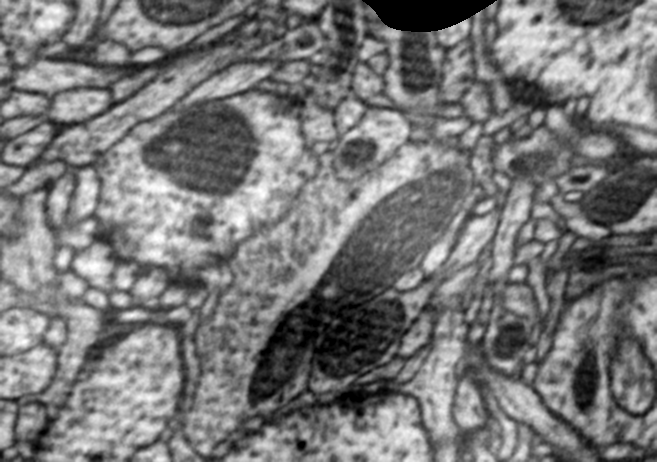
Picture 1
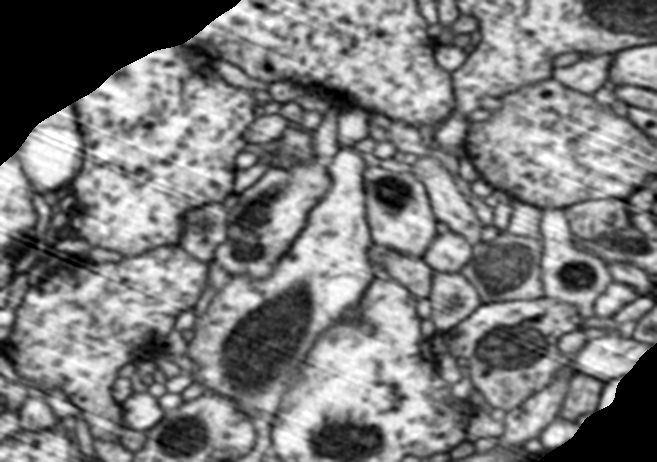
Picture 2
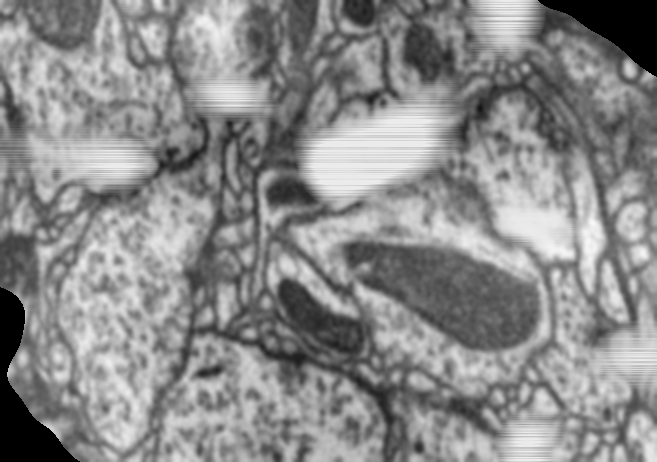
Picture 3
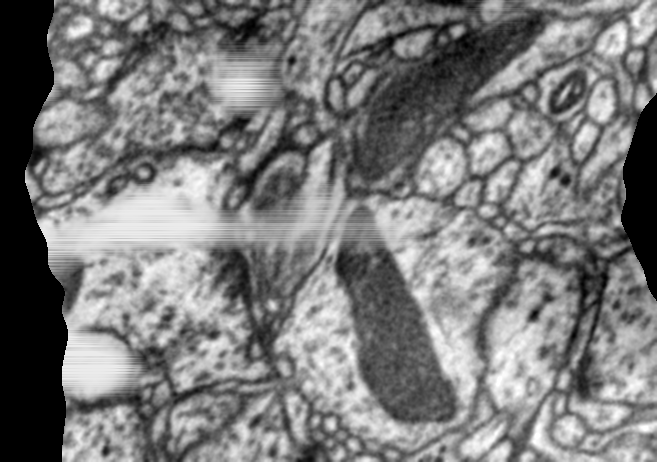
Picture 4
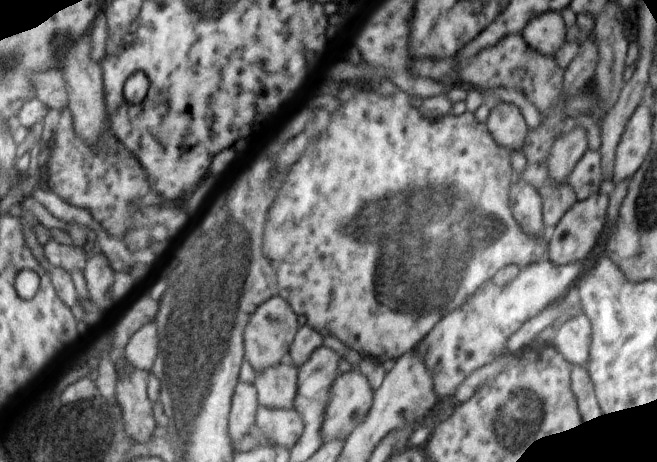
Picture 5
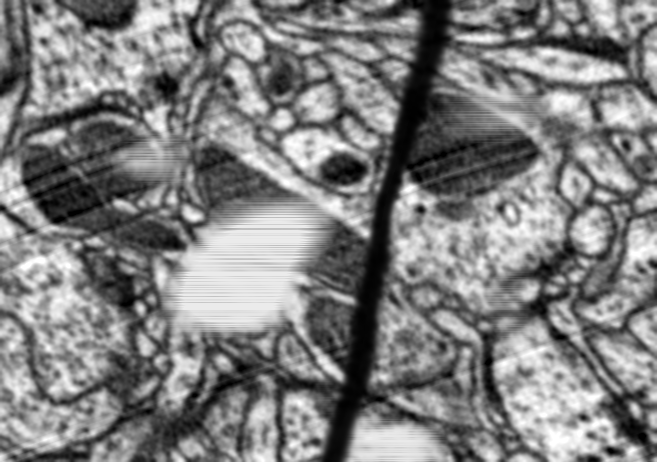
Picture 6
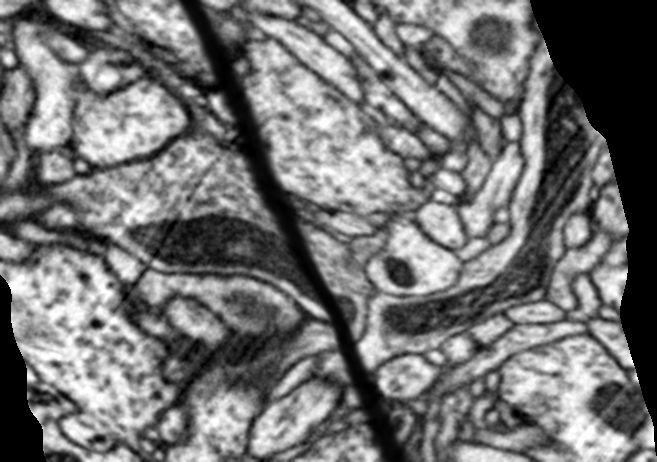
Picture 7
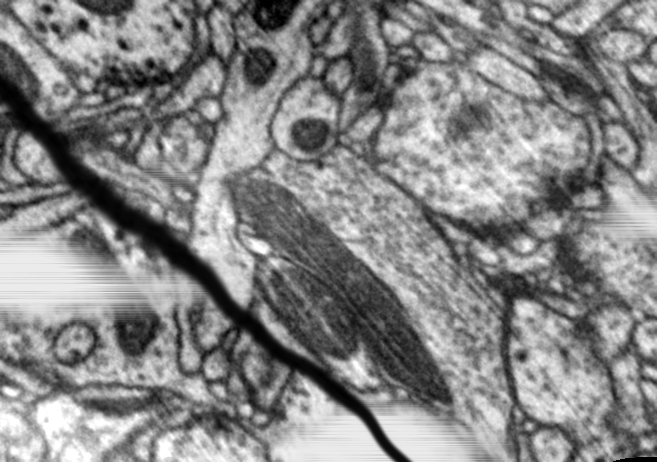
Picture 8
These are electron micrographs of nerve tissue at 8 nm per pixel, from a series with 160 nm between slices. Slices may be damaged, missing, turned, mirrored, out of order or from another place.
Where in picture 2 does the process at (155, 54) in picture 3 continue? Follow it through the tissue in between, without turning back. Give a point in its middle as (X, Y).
(586, 76)

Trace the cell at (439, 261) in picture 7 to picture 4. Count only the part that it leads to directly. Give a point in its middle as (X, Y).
(443, 168)

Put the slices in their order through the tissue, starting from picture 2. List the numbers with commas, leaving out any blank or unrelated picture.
2, 3, 4, 5, 6, 1, 8, 7

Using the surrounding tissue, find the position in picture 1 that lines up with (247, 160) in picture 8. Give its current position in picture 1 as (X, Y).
(425, 168)

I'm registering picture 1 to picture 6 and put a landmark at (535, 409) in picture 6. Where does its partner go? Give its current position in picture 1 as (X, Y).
(138, 406)

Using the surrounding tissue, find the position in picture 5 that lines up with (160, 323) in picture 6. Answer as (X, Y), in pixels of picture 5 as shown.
(80, 306)

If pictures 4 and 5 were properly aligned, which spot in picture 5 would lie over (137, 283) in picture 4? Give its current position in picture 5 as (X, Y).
(261, 42)

